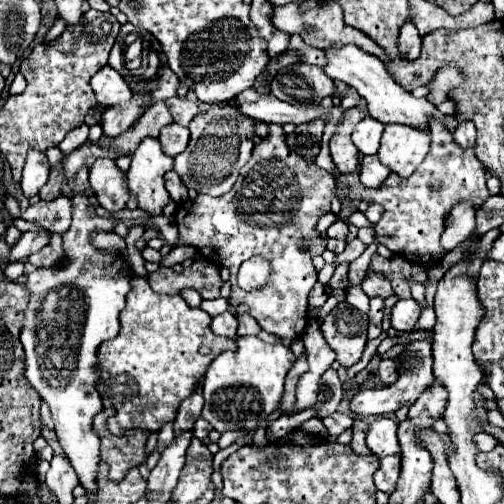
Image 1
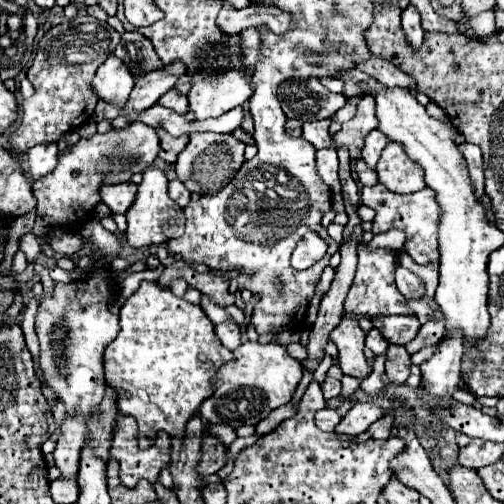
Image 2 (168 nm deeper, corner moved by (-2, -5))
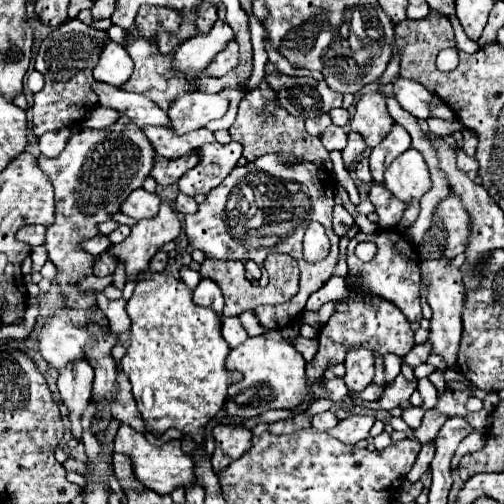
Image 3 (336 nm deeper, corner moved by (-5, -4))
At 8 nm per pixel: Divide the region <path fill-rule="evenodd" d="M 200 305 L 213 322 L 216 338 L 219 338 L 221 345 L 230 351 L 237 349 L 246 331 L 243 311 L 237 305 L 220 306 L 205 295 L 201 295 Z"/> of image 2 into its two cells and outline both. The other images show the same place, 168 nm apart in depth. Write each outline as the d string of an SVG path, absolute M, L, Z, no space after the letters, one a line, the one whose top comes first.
M201 295L200 305L205 315L213 322L213 325L227 320L234 320L240 326L242 333L245 334L246 326L244 321L246 316L243 315L243 311L237 305L220 306L205 295Z
M227 320L214 325L214 332L221 345L230 351L237 349L244 340L240 326L234 320Z

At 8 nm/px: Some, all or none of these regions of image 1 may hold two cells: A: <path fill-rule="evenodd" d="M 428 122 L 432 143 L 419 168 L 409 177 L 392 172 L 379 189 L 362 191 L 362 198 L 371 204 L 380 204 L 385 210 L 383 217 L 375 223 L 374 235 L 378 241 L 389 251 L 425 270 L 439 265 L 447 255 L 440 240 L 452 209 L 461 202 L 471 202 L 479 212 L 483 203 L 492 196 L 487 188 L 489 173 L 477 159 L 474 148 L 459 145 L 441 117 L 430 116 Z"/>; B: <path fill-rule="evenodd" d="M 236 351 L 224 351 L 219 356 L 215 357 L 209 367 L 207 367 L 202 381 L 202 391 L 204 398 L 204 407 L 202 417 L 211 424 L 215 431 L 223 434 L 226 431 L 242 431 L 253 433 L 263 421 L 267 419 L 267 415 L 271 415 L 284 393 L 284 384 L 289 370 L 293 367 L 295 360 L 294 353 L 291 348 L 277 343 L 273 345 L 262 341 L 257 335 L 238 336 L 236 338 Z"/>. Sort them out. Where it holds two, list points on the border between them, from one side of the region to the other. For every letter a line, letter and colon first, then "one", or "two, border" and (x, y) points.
A: one
B: one

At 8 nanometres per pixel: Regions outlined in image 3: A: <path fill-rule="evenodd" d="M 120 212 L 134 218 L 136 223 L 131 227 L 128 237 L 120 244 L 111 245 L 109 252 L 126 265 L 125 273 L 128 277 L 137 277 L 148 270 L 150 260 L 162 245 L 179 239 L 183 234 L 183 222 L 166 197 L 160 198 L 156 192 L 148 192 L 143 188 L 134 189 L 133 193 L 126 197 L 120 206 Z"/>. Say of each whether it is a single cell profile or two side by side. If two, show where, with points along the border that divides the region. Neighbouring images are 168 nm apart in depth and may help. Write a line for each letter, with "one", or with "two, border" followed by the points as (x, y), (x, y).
A: two, border (161, 198), (158, 210), (153, 216), (136, 220)

